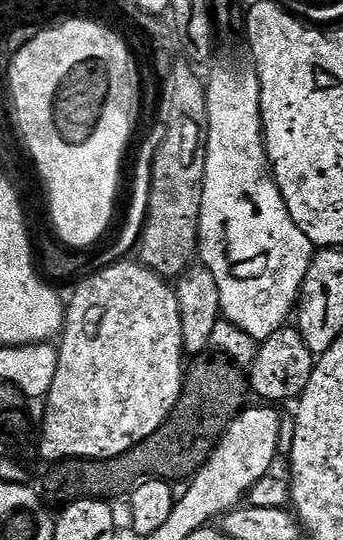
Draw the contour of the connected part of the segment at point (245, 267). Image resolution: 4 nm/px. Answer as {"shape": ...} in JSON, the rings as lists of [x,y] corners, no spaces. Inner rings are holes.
{"shape":[[[242,132],[242,136],[244,144],[240,144],[240,168],[236,168],[236,160],[232,160],[230,166],[226,166],[226,160],[206,160],[197,255],[201,265],[216,280],[223,319],[257,342],[263,342],[285,327],[289,316],[291,319],[316,248],[298,229],[286,208],[272,177],[263,132]]]}

